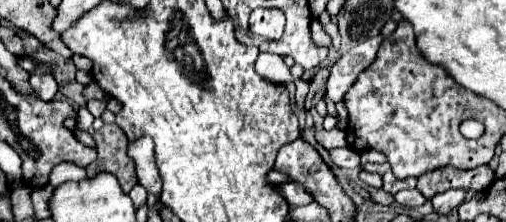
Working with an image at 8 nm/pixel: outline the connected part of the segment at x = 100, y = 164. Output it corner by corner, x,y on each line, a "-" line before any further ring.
103,124
103,128
93,134
93,140
97,144
97,160
85,168
87,176
95,178
101,172
113,172
121,190
129,194
137,184
137,176
133,162
127,158
125,132
117,124

